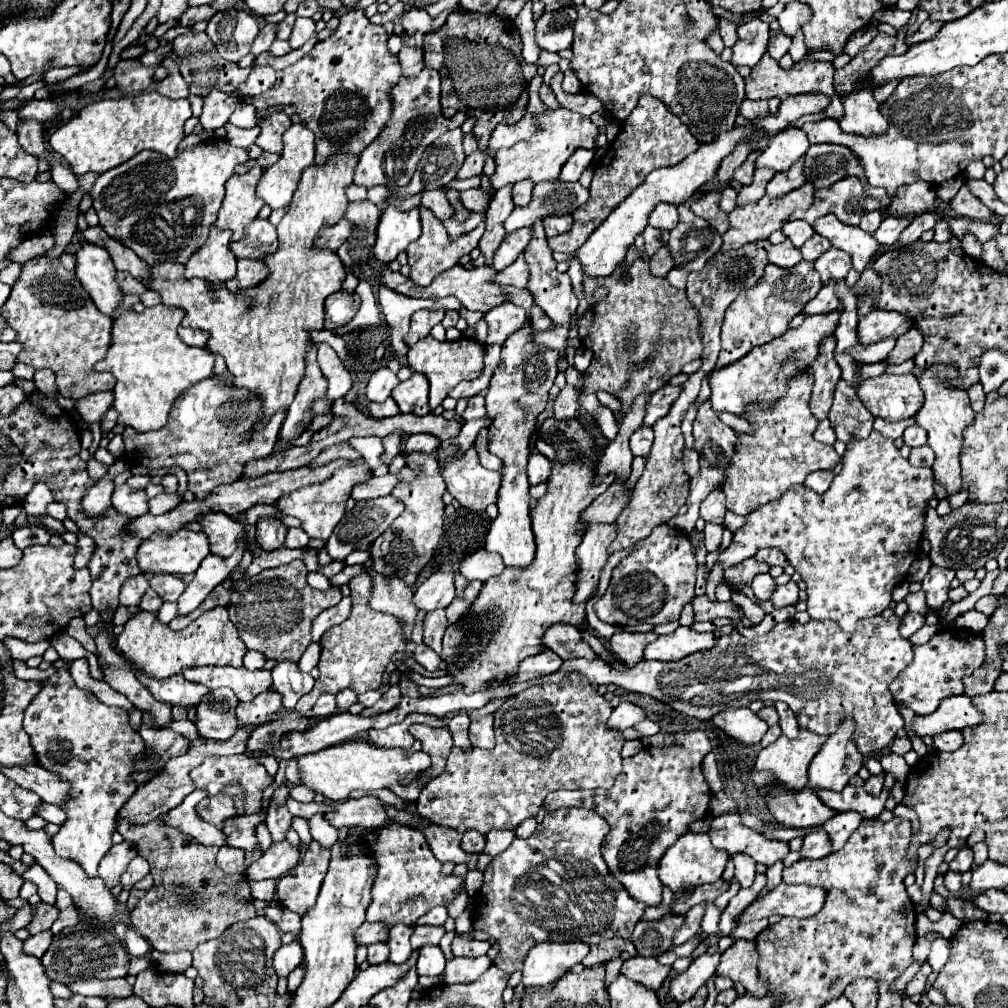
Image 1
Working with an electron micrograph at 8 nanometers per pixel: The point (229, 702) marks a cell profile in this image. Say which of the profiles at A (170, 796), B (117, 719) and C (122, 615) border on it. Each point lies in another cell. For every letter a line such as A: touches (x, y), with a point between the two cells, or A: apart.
A: touches (221, 740)
B: apart
C: apart

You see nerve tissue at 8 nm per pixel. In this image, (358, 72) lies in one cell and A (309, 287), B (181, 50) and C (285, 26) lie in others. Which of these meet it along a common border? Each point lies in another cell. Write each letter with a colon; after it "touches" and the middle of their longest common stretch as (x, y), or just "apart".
A: touches (337, 155)
B: touches (244, 81)
C: apart

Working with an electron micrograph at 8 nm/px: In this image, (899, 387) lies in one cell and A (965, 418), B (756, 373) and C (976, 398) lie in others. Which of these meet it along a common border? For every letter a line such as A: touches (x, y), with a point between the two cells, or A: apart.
A: touches (921, 391)
B: apart
C: apart

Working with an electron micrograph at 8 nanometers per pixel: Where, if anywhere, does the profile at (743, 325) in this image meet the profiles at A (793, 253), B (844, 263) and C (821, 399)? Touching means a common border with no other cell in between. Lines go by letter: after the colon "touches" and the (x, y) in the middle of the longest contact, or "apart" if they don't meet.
A: touches (785, 268)
B: touches (818, 273)
C: apart

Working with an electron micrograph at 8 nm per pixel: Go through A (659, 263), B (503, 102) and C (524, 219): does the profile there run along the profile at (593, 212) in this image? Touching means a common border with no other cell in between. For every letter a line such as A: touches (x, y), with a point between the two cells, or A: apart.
A: apart
B: apart
C: touches (583, 204)

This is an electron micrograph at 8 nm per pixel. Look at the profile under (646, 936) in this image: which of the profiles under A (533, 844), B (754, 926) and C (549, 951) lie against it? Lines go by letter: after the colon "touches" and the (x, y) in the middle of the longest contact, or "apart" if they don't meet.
A: touches (633, 929)
B: apart
C: apart

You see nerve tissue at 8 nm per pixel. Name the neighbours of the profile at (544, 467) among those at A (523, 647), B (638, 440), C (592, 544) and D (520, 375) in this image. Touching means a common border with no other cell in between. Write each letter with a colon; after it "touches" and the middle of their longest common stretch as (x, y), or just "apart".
A: touches (550, 472)
B: apart
C: apart
D: touches (526, 470)

